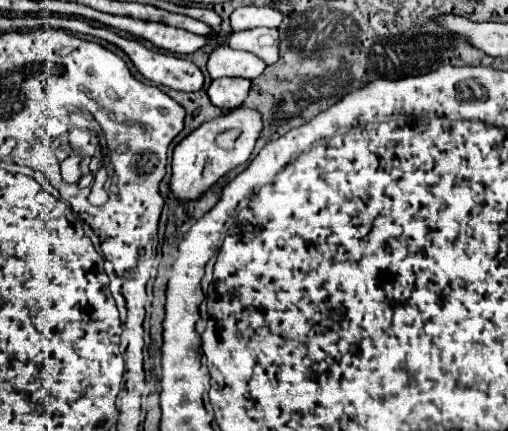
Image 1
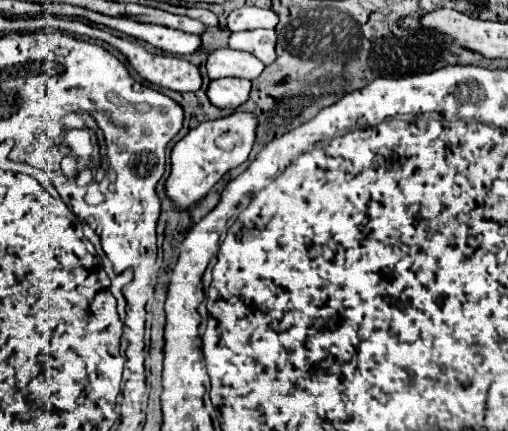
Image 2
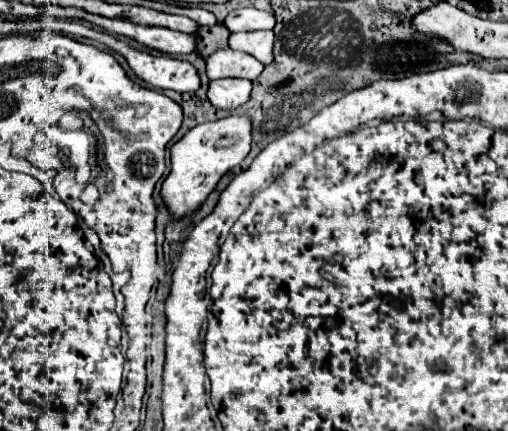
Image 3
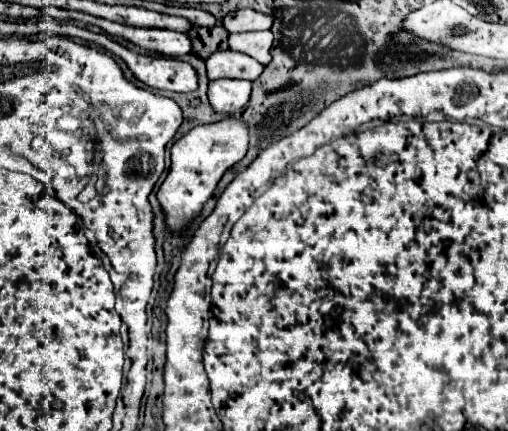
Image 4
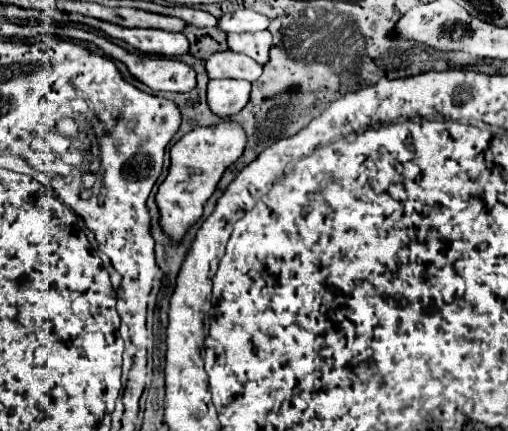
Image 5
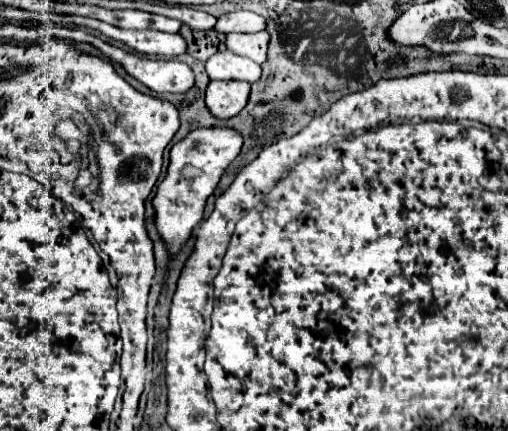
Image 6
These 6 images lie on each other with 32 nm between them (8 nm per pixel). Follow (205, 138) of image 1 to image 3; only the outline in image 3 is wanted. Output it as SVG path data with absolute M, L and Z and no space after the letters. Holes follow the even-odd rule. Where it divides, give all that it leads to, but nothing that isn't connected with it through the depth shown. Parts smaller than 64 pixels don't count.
M226 116L222 120L204 122L192 128L182 140L172 146L172 170L162 184L162 198L170 212L180 218L194 212L214 190L218 180L238 166L250 152L252 120L248 116Z

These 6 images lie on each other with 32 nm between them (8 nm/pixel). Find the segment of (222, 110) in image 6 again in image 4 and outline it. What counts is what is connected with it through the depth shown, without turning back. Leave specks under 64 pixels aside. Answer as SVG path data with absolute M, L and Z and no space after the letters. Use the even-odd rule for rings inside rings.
M212 80L208 84L208 100L216 112L234 114L244 108L250 98L252 82L248 80Z

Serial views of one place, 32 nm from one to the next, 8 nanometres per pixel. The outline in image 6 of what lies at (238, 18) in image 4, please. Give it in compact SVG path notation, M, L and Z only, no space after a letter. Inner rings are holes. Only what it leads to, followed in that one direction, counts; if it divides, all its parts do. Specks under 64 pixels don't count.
M230 12L218 18L216 30L230 34L230 32L260 32L266 28L266 18L254 12Z

